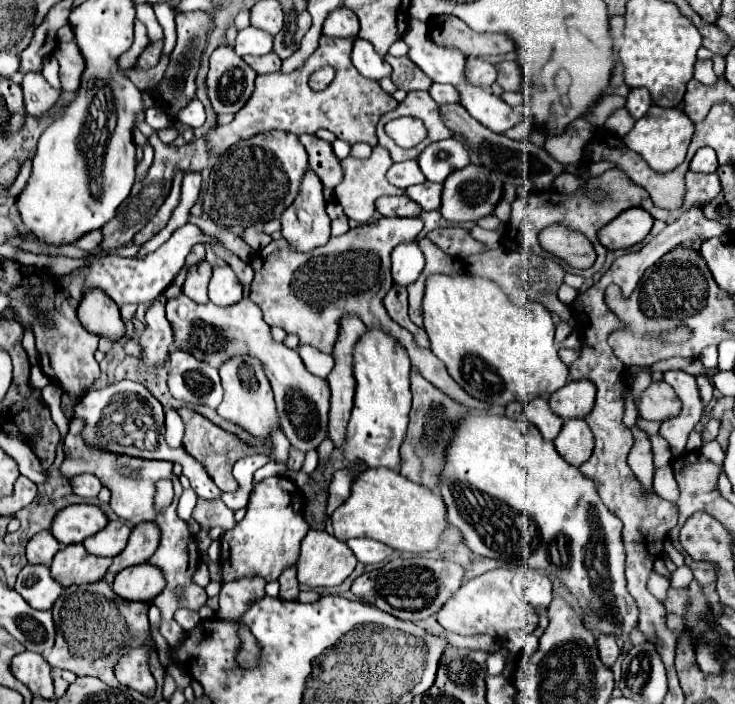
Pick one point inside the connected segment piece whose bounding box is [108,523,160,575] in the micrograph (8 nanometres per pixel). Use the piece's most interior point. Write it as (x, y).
(145, 537)

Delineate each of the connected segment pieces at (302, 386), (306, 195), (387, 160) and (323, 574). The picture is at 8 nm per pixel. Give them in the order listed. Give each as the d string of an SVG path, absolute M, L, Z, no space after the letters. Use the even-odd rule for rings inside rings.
M180 293L178 297L168 299L166 317L174 327L176 349L190 351L194 357L200 357L214 367L220 367L224 361L228 361L228 357L236 355L252 355L264 363L264 371L272 383L278 403L280 427L294 449L308 453L328 437L328 381L308 373L294 349L288 349L284 343L276 345L272 341L270 327L264 323L260 307L256 307L250 297L244 297L230 307L218 307L214 303L194 303L190 297Z
M308 171L302 179L300 185L300 193L296 197L296 201L284 211L284 215L280 217L282 223L282 237L288 241L290 249L294 251L312 251L316 247L322 247L328 243L330 239L330 217L326 213L326 201L322 197L322 181Z
M376 145L372 149L372 155L368 159L356 159L356 157L346 157L342 159L342 167L344 167L344 181L334 189L334 197L336 201L342 205L344 213L358 221L358 223L368 223L368 219L374 217L376 209L374 209L374 201L382 195L404 195L402 189L394 187L388 183L386 179L386 171L392 167L392 157L388 153L388 149L384 149L382 145Z
M308 531L298 557L298 581L312 589L340 585L356 567L346 543L326 531Z

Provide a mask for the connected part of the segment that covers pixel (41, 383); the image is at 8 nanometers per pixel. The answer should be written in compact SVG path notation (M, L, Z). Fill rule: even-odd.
M36 365L36 367L32 367L32 377L30 377L30 385L34 387L34 389L44 389L46 385L50 383L50 379L44 375L44 371Z

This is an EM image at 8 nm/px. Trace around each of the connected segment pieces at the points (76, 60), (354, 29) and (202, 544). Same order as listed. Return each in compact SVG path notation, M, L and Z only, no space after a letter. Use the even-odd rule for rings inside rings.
M74 41L60 42L54 57L60 63L60 81L62 81L62 91L74 93L80 87L80 75L84 71L84 59L80 57L80 51Z
M346 7L334 9L324 21L324 35L328 37L356 37L358 35L358 17Z
M198 499L192 517L200 523L201 530L196 536L196 540L201 552L202 561L206 562L206 551L208 545L212 542L209 536L210 529L218 527L218 525L224 527L224 529L232 529L236 525L234 513L220 499L214 499L214 501Z

